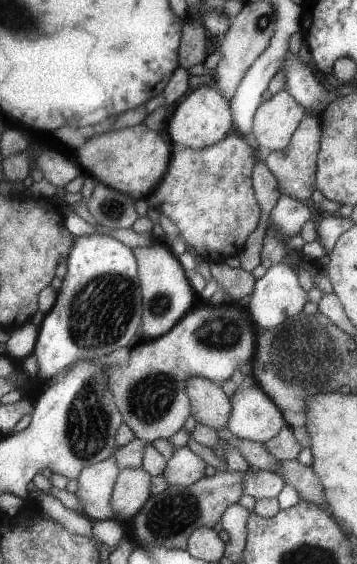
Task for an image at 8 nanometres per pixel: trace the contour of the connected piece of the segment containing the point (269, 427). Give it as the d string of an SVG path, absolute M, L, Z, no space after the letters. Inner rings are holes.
M252 385L236 390L232 402L233 415L230 416L227 428L237 438L265 444L277 436L287 424L282 410L277 408L274 401L259 386Z

